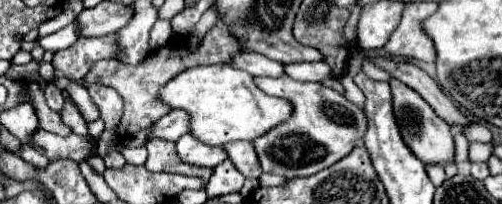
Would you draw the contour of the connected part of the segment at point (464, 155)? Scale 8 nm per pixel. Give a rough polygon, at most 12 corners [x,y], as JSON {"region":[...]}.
{"region":[[461,132],[454,134],[454,163],[468,159],[469,141]]}

